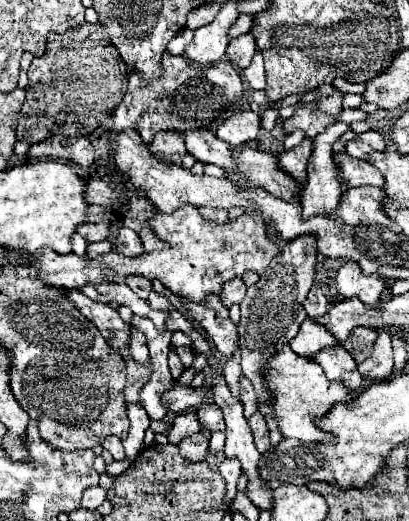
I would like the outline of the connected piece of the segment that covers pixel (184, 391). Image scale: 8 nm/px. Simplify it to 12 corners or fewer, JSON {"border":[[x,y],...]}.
{"border":[[174,384],[162,404],[172,412],[200,406],[210,386]]}

